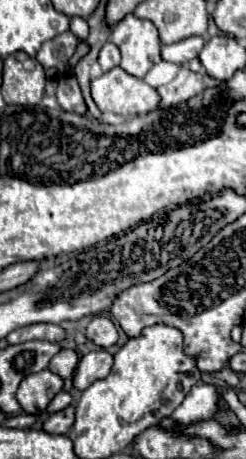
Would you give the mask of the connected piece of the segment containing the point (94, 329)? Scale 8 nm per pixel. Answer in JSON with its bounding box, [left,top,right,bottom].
[85,317,117,347]

